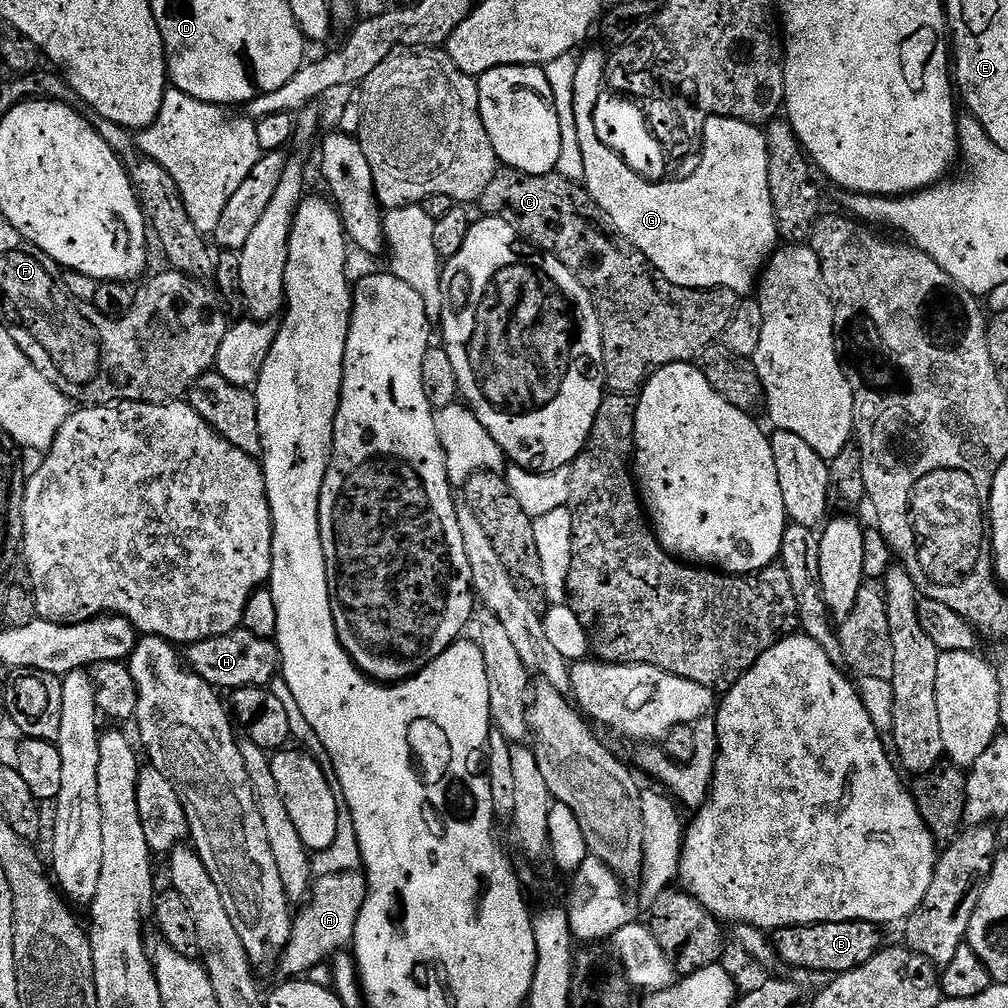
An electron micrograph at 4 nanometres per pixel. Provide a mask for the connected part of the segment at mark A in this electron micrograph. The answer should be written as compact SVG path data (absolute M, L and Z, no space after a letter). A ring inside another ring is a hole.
M363 871L343 872L342 874L326 874L316 876L310 889L311 899L303 905L301 912L295 913L292 922L292 936L284 947L284 955L279 961L281 968L288 978L300 978L311 968L316 968L320 963L353 943L356 939L358 918L362 914L362 906L366 902L368 893L368 878Z

